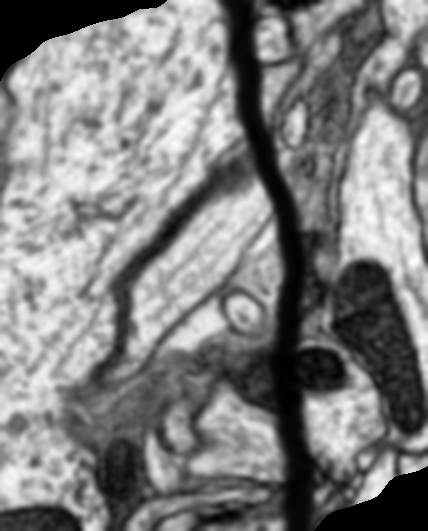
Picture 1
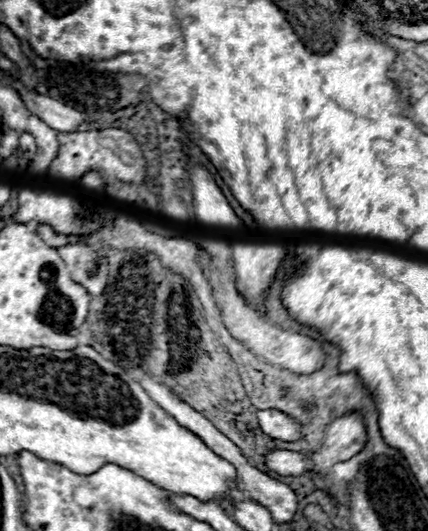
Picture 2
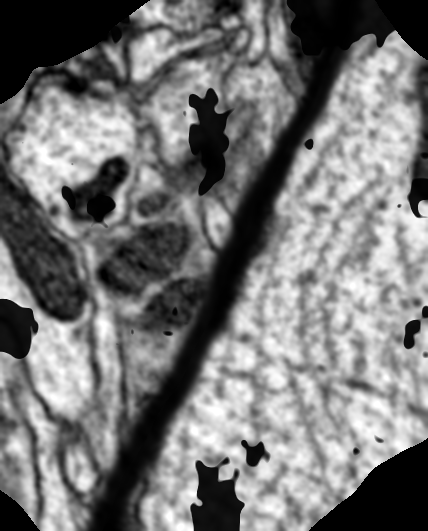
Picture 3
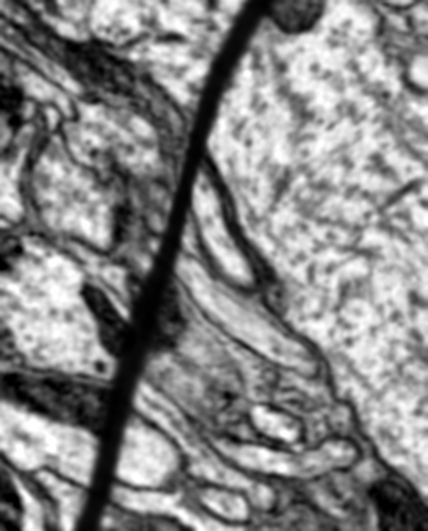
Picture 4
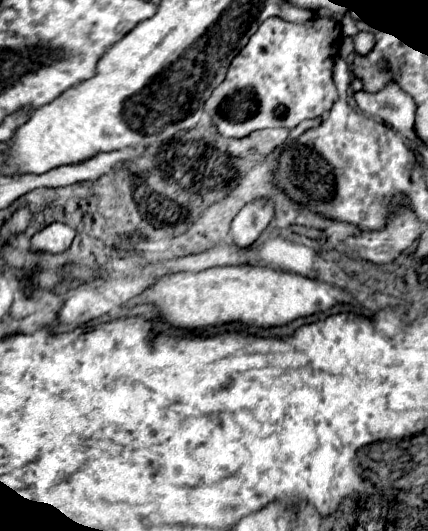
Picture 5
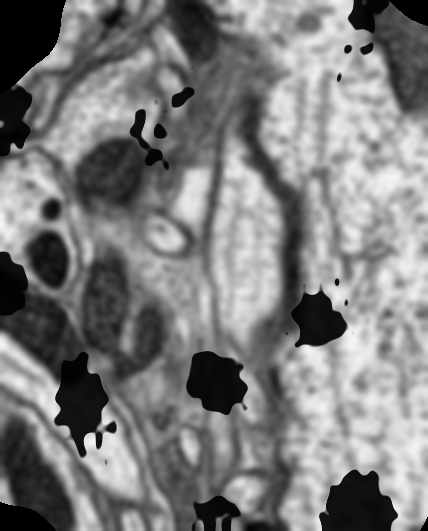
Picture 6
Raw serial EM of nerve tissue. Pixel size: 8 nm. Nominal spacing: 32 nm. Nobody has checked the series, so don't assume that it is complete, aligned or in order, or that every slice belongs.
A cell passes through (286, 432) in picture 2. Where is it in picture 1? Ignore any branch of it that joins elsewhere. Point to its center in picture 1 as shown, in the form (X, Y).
(295, 130)

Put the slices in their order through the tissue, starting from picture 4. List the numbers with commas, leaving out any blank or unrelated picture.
4, 3, 2, 5, 6, 1

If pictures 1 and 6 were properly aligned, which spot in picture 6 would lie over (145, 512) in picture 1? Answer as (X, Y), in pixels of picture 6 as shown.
(159, 2)

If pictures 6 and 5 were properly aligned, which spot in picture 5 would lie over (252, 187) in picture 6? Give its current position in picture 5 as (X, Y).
(296, 304)

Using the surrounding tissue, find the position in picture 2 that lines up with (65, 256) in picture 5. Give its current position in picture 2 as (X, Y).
(279, 407)

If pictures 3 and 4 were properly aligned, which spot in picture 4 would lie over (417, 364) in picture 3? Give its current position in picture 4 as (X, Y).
(427, 133)

